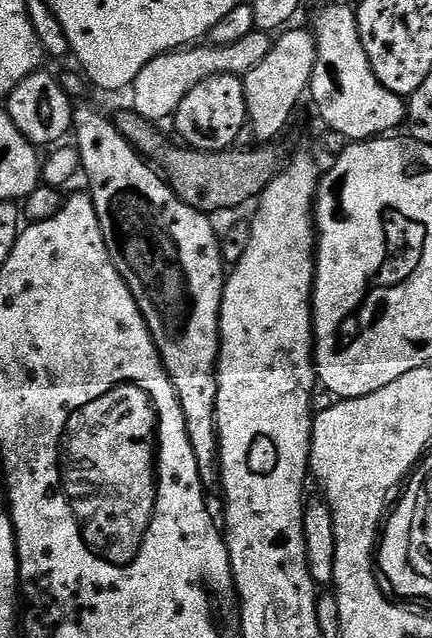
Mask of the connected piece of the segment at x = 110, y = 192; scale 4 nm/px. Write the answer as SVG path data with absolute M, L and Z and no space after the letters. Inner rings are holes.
M77 106L74 111L75 135L74 146L80 152L82 175L88 178L87 190L98 213L112 264L126 281L146 321L160 360L164 362L166 373L178 393L186 421L186 433L198 461L200 479L205 488L212 489L215 483L217 486L221 482L220 436L216 434L216 363L220 359L220 306L226 282L226 264L221 258L218 231L216 233L212 228L208 220L211 218L205 212L195 211L173 193L172 188L149 166L144 156L129 145L126 137L122 137L111 118L99 115L92 107Z

